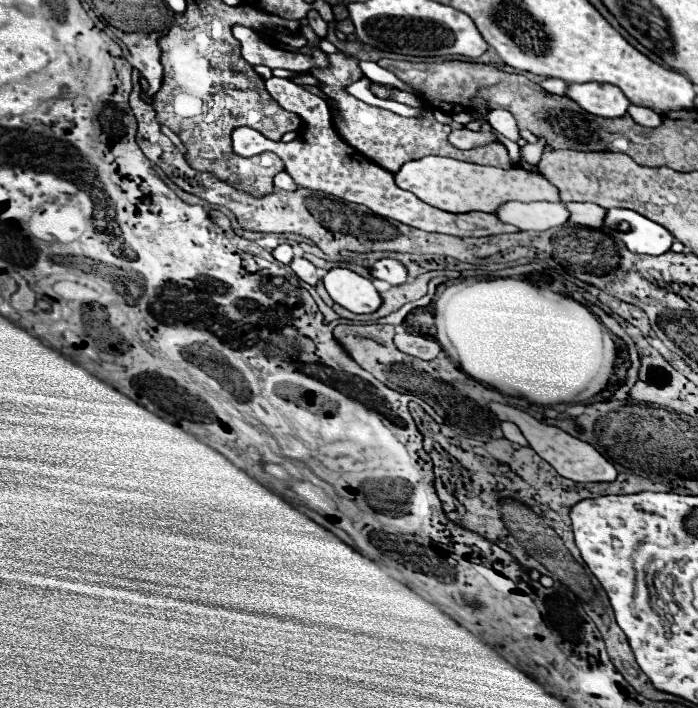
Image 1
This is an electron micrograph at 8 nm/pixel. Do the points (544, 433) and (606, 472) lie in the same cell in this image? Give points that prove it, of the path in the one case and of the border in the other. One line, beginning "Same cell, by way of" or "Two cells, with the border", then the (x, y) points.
Same cell, by way of (608, 470)

